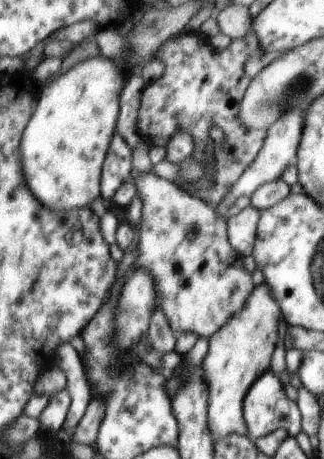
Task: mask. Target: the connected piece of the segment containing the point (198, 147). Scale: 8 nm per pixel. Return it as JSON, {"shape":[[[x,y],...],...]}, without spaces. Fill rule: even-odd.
{"shape":[[[251,29],[244,37],[233,38],[229,47],[223,49],[221,53],[215,53],[209,45],[206,37],[201,33],[189,32],[185,33],[180,40],[169,38],[161,44],[161,47],[156,51],[155,58],[163,63],[163,72],[159,78],[146,84],[140,91],[139,105],[136,115],[135,129],[138,137],[148,144],[159,143],[157,147],[166,147],[167,139],[173,135],[173,125],[175,131],[183,131],[188,133],[193,140],[193,149],[191,157],[195,161],[201,163],[203,167],[203,175],[197,183],[173,183],[177,189],[191,193],[193,197],[201,199],[203,203],[209,203],[213,207],[217,207],[221,203],[221,199],[225,197],[225,193],[229,191],[229,187],[241,177],[241,173],[245,171],[253,163],[253,159],[257,157],[260,152],[261,145],[264,144],[267,129],[245,129],[245,125],[241,123],[240,119],[240,103],[247,91],[247,87],[252,79],[244,73],[245,59],[259,49],[257,37]],[[219,127],[223,133],[223,147],[213,147],[211,139],[209,139],[209,129]],[[205,146],[212,147],[213,162],[208,162],[205,156]]]}

